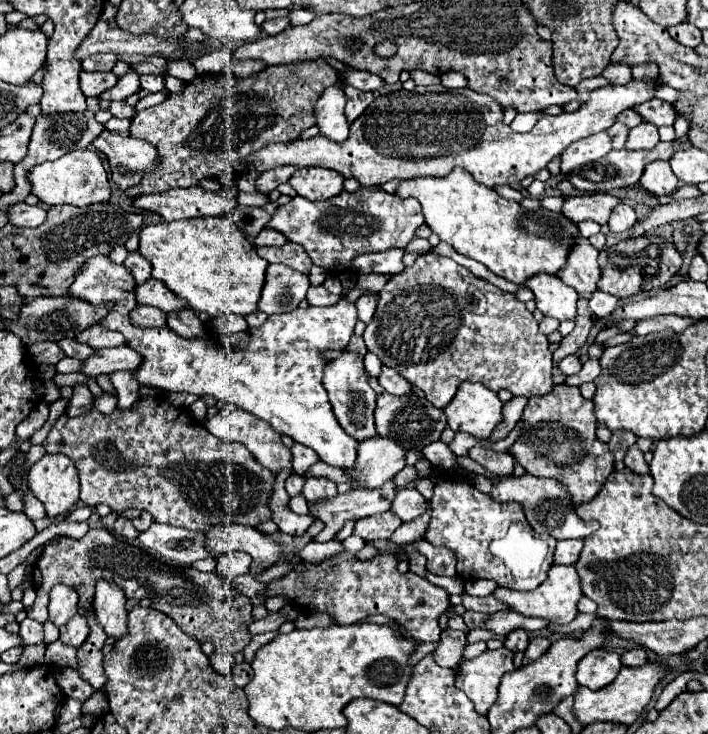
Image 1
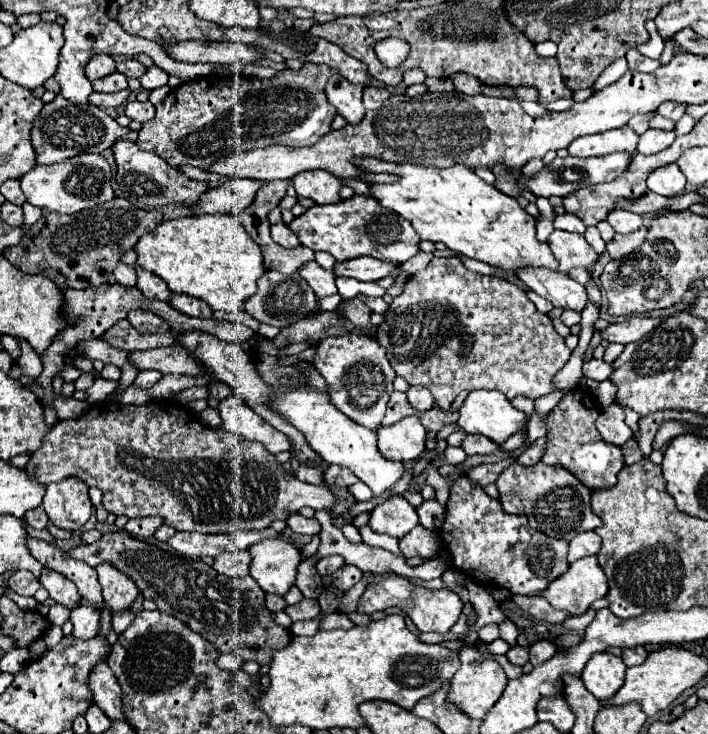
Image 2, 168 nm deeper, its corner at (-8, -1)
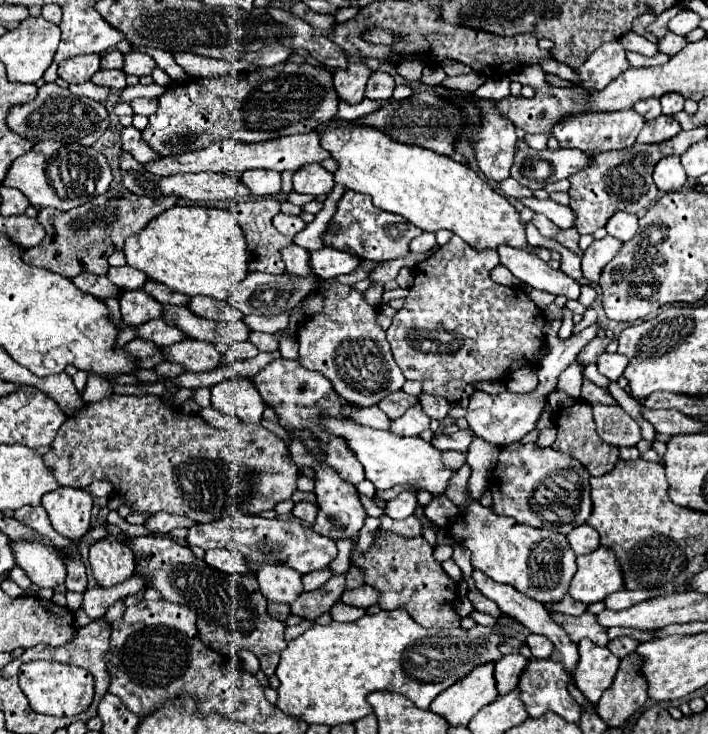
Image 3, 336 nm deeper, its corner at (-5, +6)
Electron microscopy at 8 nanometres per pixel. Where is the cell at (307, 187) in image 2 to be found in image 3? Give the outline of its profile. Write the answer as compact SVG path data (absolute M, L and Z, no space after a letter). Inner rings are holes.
M306 164L294 172L294 192L298 194L328 194L334 188L334 176L320 164Z

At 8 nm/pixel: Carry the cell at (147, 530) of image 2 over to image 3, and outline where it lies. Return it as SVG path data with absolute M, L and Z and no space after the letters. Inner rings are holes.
M156 512L156 514L148 516L144 522L144 528L148 528L150 532L158 532L158 534L168 534L170 530L174 530L178 526L190 528L190 526L194 526L194 522L186 520L184 516L174 516L168 512Z

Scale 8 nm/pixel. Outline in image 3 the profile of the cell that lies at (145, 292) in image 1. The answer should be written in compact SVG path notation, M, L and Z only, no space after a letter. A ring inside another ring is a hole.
M192 296L188 298L186 304L196 316L202 318L210 318L210 320L222 320L222 322L230 322L230 320L242 320L242 312L238 312L236 308L230 308L228 302L220 302L208 296Z

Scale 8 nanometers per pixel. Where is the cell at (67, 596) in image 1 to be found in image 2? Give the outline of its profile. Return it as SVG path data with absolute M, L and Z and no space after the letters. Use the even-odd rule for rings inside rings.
M43 567L39 581L49 591L49 597L67 609L73 609L81 601L77 587L65 575L61 575L49 567Z

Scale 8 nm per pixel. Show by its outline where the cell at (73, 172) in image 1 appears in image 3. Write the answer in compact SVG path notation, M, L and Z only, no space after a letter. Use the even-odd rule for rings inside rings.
M52 140L46 144L36 144L30 152L26 152L26 156L14 160L4 180L6 186L20 188L32 206L56 210L70 210L104 194L110 182L112 172L104 154L88 146L62 144Z

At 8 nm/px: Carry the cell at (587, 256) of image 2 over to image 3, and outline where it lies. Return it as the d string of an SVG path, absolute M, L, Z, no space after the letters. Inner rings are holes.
M536 214L534 218L532 218L532 222L534 222L534 226L540 230L540 234L542 236L546 236L546 238L550 238L550 240L554 240L562 230L554 224L554 222L550 222L544 214Z

